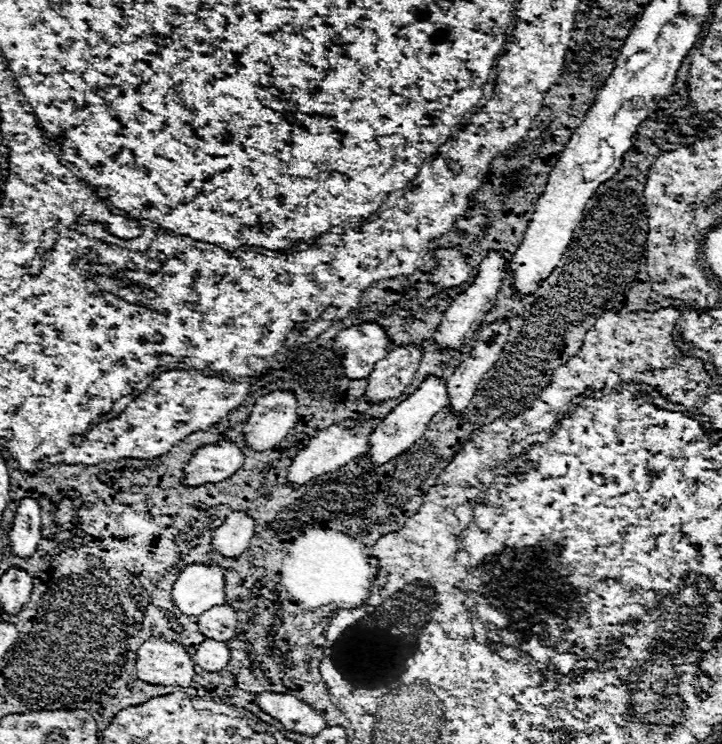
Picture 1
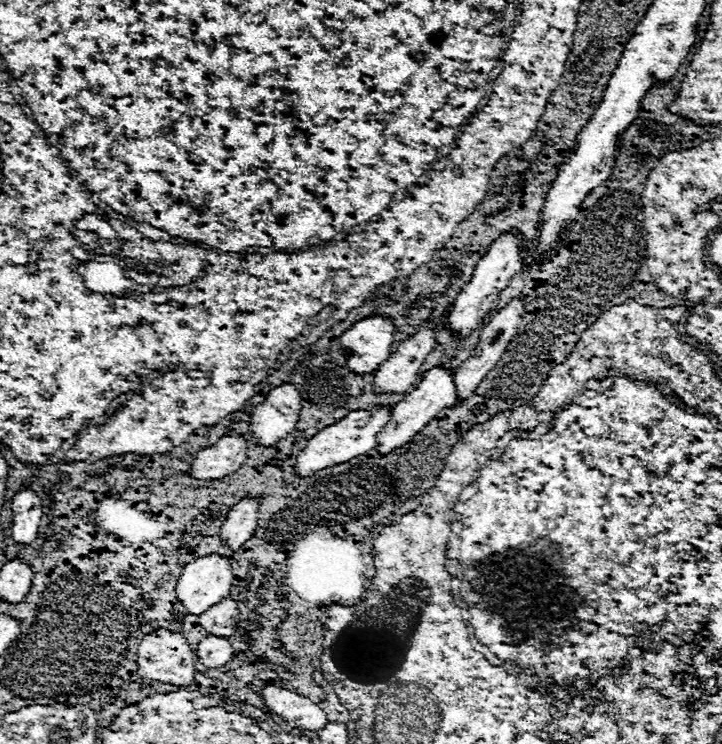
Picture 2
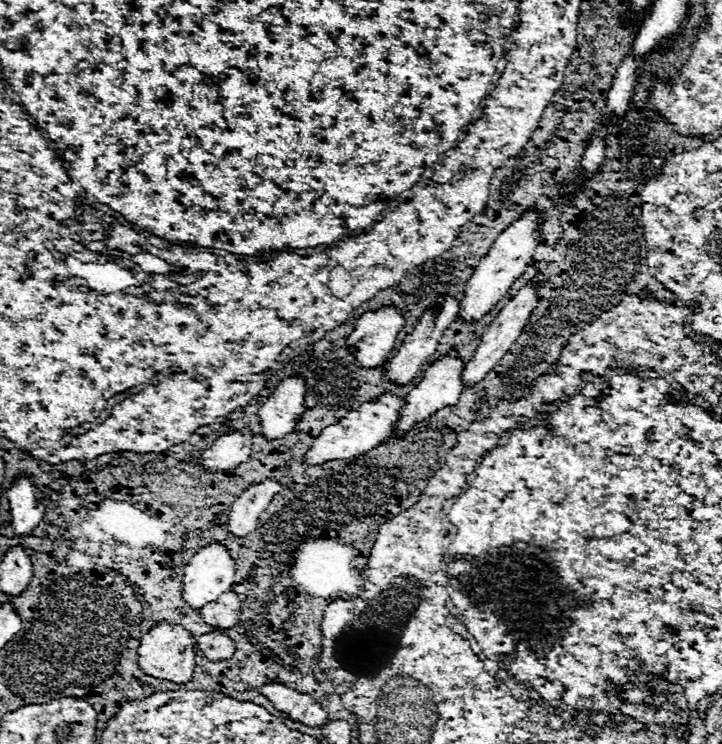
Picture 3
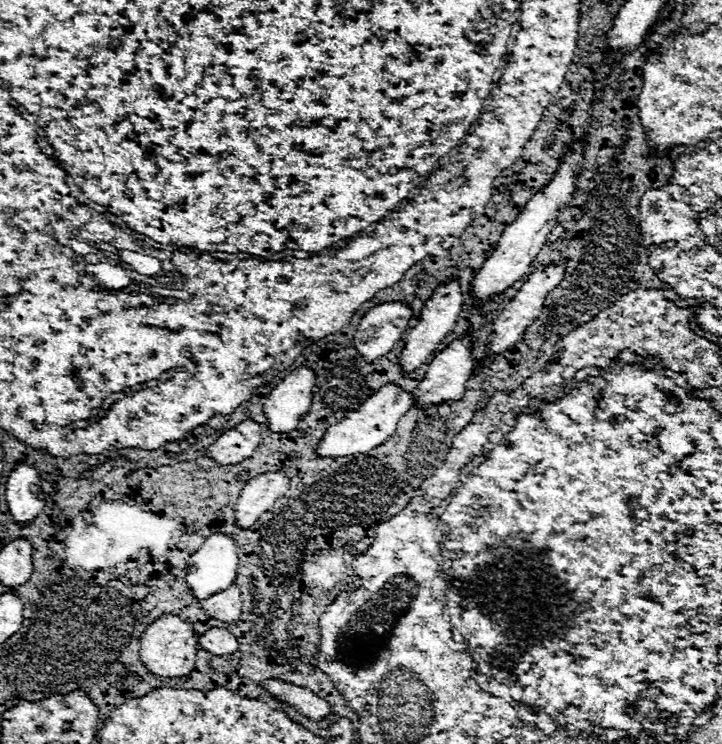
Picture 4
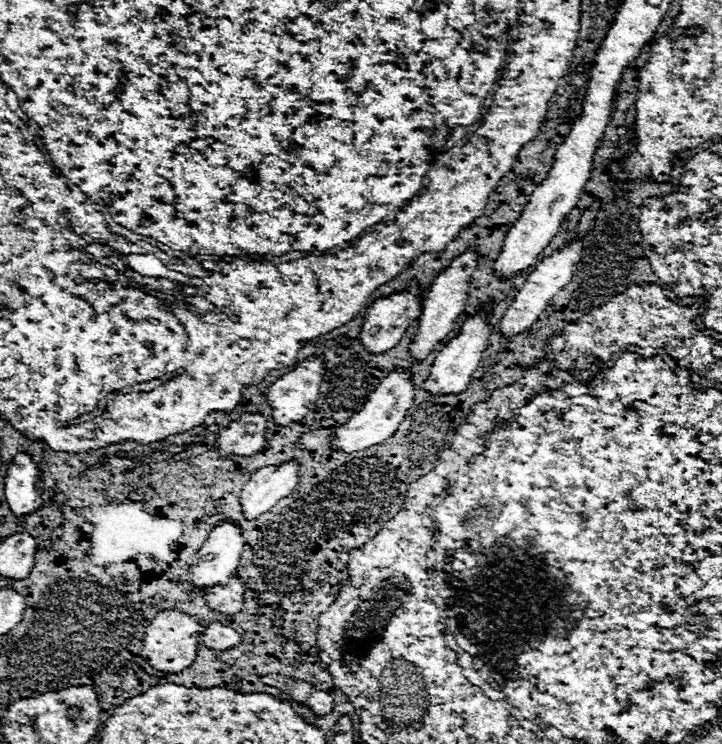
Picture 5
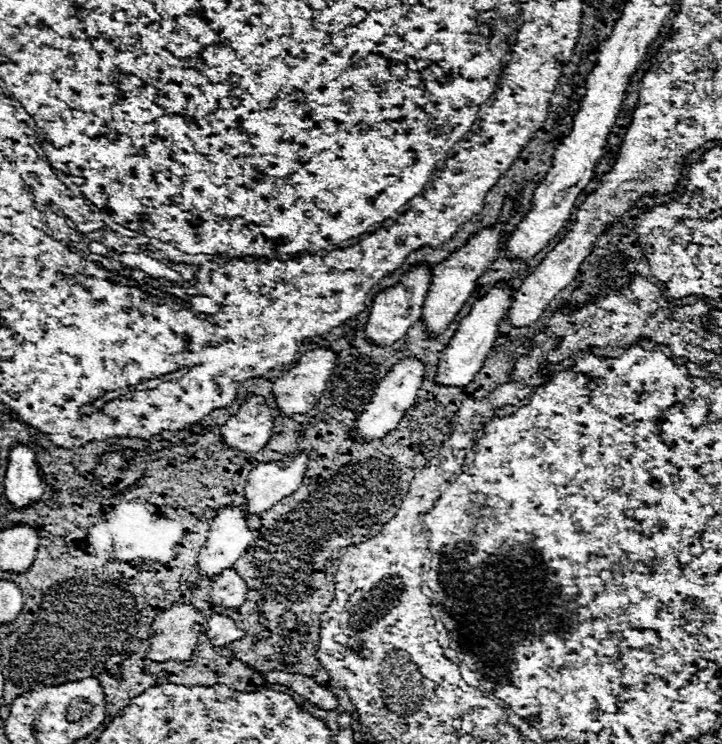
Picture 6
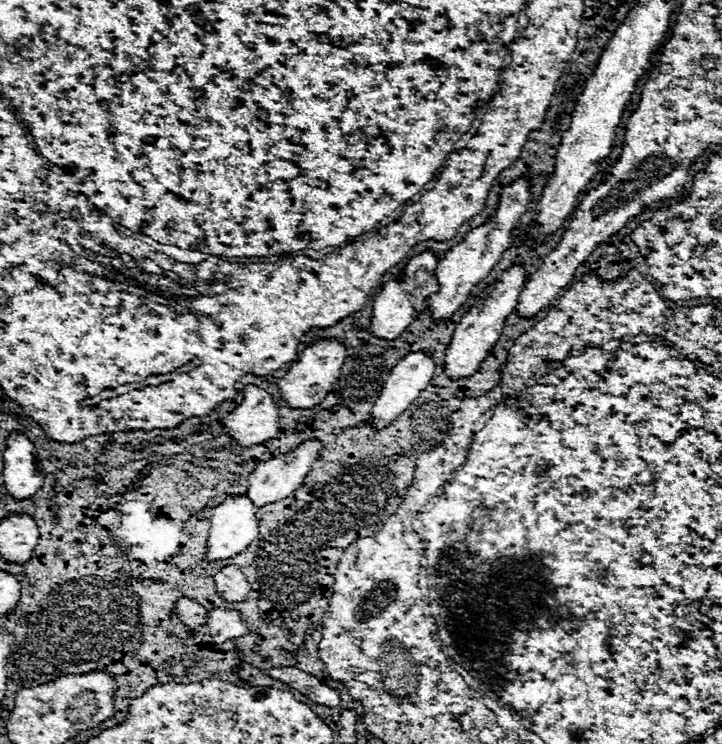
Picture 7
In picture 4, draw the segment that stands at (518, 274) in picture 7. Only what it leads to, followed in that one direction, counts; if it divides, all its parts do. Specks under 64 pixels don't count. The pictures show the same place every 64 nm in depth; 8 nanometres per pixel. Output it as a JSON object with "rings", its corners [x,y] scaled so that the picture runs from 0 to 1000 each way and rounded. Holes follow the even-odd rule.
{"rings":[[[640,454],[640,457],[629,457],[623,460],[609,476],[601,478],[601,484],[593,489],[593,497],[590,497],[590,508],[579,516],[579,522],[571,527],[573,538],[579,538],[584,546],[593,546],[593,543],[609,543],[615,538],[637,538],[643,532],[643,524],[645,524],[645,513],[657,497],[657,489],[659,489],[659,481],[654,476],[654,468],[657,468],[657,457],[654,454]]]}

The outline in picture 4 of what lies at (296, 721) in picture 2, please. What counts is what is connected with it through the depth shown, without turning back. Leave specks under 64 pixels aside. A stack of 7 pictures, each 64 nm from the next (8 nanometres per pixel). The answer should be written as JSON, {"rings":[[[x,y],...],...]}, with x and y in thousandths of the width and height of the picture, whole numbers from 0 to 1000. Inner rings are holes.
{"rings":[[[371,911],[371,914],[363,917],[363,922],[374,933],[388,938],[391,944],[399,944],[402,949],[407,949],[410,957],[427,962],[429,968],[440,970],[440,968],[449,968],[457,960],[457,946],[427,925],[399,919],[399,917],[385,914],[385,911]]]}

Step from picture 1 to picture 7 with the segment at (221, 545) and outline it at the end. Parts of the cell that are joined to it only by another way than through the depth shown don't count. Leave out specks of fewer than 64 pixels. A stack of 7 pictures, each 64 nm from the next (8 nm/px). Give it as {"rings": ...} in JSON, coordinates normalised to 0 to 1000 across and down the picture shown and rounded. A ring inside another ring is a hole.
{"rings":[[[421,591],[413,602],[402,605],[399,610],[391,610],[385,616],[377,616],[371,621],[357,624],[357,629],[343,642],[346,672],[352,672],[352,677],[357,677],[357,683],[360,683],[366,677],[399,669],[407,659],[413,659],[418,653],[418,645],[432,632],[432,624],[440,618],[443,608],[446,608],[446,594],[443,591]]]}

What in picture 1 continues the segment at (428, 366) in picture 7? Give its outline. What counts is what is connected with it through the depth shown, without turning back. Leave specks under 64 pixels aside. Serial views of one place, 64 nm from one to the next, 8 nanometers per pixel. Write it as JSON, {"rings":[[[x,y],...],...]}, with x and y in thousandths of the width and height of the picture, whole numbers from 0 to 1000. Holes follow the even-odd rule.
{"rings":[[[493,556],[490,562],[479,562],[476,567],[471,570],[463,570],[452,578],[443,578],[424,602],[418,602],[407,618],[404,618],[404,626],[402,626],[402,634],[399,634],[399,645],[404,651],[421,651],[427,645],[432,645],[435,640],[443,640],[443,637],[452,637],[452,634],[463,634],[468,632],[471,626],[482,624],[485,618],[501,613],[510,608],[512,602],[512,586],[515,581],[524,575],[526,565],[524,562],[512,562],[507,556]]]}

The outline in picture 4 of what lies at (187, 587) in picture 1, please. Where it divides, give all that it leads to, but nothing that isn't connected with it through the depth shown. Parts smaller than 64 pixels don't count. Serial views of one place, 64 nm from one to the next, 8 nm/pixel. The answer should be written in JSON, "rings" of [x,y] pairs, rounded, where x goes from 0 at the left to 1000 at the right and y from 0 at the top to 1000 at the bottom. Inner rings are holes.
{"rings":[[[296,715],[277,739],[263,747],[260,758],[263,769],[258,769],[258,785],[274,806],[321,788],[330,763],[330,734],[321,718]]]}

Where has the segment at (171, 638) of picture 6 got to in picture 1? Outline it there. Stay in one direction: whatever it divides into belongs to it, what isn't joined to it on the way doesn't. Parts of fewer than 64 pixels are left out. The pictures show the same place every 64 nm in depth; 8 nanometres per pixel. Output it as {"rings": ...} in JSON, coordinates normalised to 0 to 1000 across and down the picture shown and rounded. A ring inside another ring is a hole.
{"rings":[[[205,858],[191,874],[188,909],[199,917],[260,925],[269,906],[266,882],[247,863]]]}

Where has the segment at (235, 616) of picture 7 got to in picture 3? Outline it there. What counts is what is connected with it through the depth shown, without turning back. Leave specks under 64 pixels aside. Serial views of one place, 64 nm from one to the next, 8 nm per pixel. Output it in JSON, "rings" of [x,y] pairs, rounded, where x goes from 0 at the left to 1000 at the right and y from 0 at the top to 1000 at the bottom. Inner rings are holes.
{"rings":[[[310,849],[280,852],[271,866],[288,887],[313,887],[313,884],[321,884],[321,879],[327,876],[321,858],[313,855]]]}

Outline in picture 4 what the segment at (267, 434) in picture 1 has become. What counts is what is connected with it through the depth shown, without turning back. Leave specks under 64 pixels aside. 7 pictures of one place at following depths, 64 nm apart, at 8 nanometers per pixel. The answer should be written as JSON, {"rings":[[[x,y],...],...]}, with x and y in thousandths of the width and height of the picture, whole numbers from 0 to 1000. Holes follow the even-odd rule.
{"rings":[[[427,492],[410,495],[393,505],[366,538],[371,575],[377,581],[402,581],[427,556],[432,543],[432,522],[438,503]]]}

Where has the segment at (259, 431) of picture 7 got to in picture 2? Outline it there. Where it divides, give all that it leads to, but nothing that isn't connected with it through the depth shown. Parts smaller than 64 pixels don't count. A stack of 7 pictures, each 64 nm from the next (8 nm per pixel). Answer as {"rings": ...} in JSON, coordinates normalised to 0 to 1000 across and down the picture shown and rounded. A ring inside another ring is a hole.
{"rings":[[[307,586],[296,599],[280,602],[266,621],[266,642],[294,645],[327,634],[343,616],[341,586]]]}

